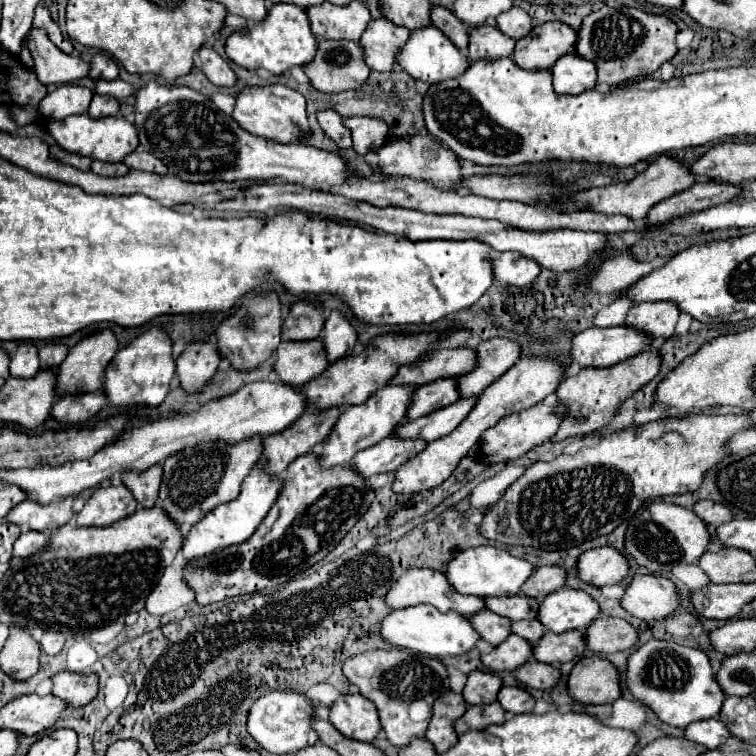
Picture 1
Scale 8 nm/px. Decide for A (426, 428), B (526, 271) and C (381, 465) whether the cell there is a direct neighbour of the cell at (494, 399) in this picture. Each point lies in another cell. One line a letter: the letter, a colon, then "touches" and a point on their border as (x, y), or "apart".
A: touches (456, 426)
B: apart
C: touches (410, 457)

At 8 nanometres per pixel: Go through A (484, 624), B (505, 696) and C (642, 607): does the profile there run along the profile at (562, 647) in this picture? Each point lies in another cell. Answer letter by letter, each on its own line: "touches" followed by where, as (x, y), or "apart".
A: apart
B: apart
C: apart

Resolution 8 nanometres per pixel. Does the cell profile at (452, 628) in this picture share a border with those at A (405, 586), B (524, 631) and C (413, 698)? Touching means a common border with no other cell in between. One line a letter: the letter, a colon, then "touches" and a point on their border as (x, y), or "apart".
A: touches (435, 607)
B: apart
C: touches (415, 652)

